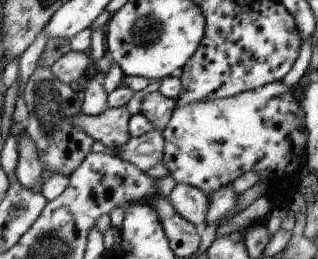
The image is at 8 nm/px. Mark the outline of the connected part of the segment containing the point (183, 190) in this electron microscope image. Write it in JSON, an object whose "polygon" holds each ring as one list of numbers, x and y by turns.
{"polygon":[[178,184,169,197,177,212,198,229,207,225,208,210,211,201,209,195,200,188,188,184]]}

